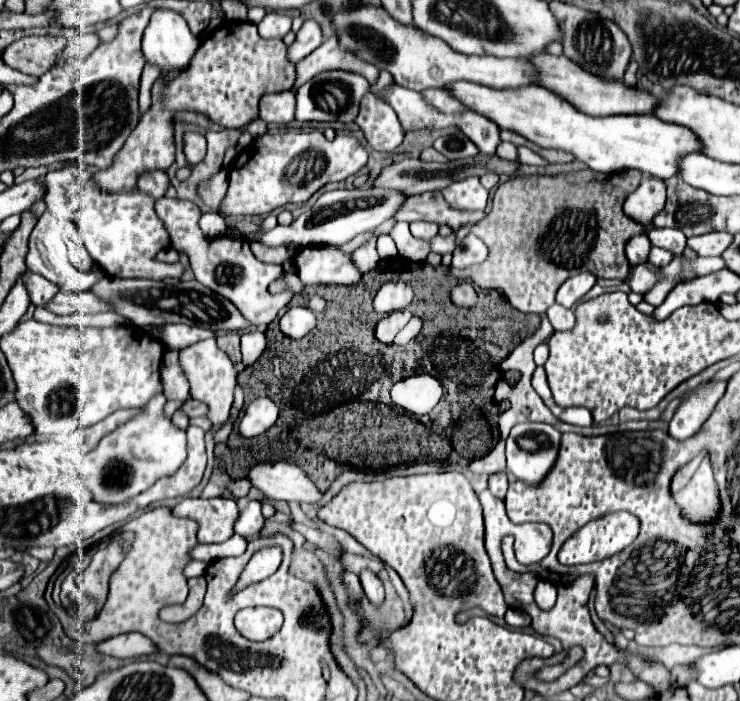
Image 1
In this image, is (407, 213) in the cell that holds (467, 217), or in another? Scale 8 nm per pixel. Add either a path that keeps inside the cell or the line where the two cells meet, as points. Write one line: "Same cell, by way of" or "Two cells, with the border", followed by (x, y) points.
Same cell, by way of (445, 216)

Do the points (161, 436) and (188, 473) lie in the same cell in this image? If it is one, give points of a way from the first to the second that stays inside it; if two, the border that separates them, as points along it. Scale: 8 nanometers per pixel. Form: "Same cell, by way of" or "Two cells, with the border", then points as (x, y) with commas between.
Two cells, with the border (131, 498), (151, 489), (159, 480), (173, 476), (173, 474), (179, 471), (183, 462), (187, 459), (186, 431)

